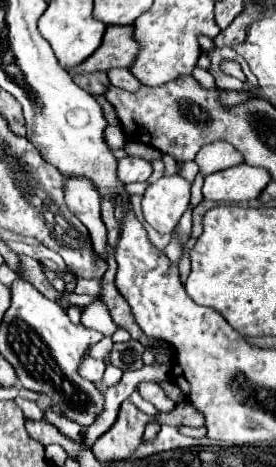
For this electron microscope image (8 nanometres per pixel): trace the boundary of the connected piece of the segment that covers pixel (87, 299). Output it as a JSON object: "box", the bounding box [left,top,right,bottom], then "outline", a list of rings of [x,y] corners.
{"box":[61,294,101,306],"outline":[[[63,294],[65,298],[61,300],[61,306],[67,306],[67,302],[73,302],[73,305],[87,306],[95,300],[101,300],[100,296],[92,296],[88,294]]]}

